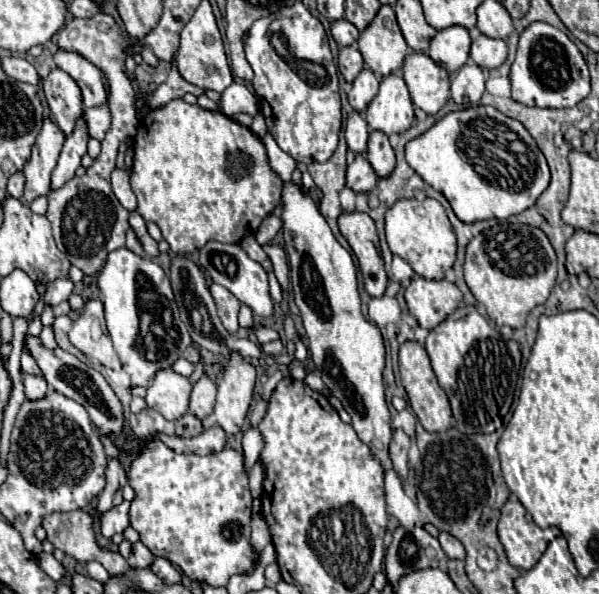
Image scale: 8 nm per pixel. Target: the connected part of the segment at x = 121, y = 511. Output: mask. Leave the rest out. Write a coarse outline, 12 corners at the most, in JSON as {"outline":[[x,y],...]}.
{"outline":[[130,502],[102,514],[102,534],[110,538],[128,526]]}

